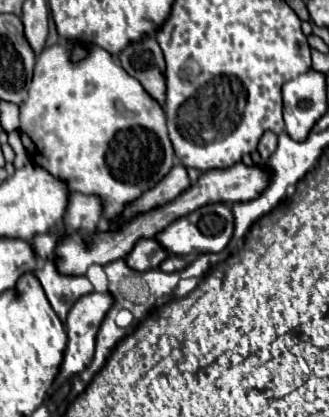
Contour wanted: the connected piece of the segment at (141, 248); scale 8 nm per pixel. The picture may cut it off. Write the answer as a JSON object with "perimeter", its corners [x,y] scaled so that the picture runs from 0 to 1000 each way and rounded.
{"perimeter":[[[426,573],[407,588],[407,597],[383,612],[383,631],[413,650],[450,650],[450,645],[480,645],[480,635],[511,612],[517,607],[474,573]]]}

